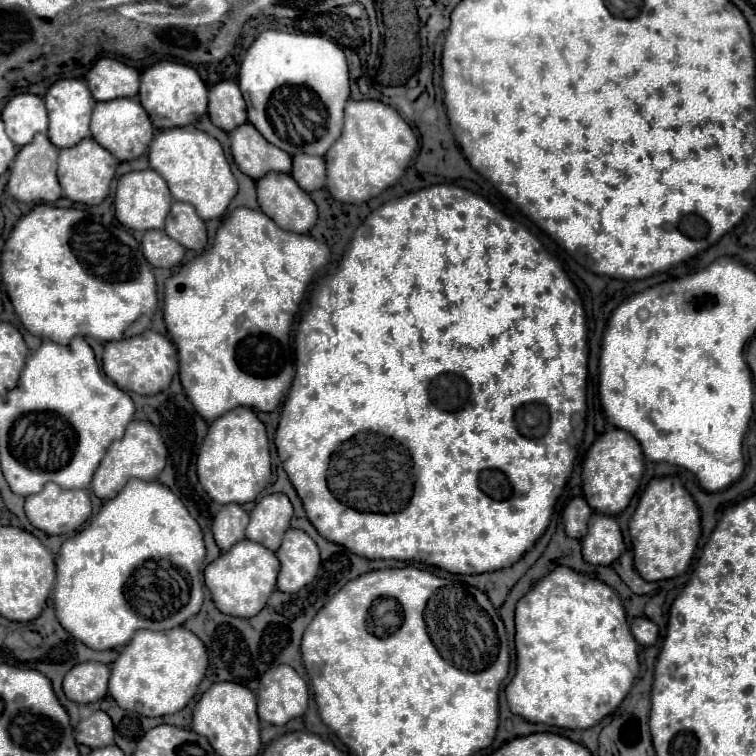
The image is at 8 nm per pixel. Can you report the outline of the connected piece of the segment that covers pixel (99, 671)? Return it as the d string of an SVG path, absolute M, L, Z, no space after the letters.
M79 663L63 679L63 691L69 701L95 703L107 695L109 665L103 663Z

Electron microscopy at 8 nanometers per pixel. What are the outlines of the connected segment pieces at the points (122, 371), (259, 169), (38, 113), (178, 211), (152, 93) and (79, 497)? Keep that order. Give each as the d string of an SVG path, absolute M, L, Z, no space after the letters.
M145 331L141 335L111 341L103 351L103 371L105 375L123 391L133 391L139 395L155 395L169 387L173 375L177 373L177 349L175 345L157 331Z
M243 123L229 133L237 167L251 179L261 179L269 171L291 173L291 155L271 145L251 123Z
M31 93L15 95L3 109L1 119L5 123L9 139L23 147L31 143L37 133L47 133L47 111L41 97Z
M175 201L171 205L169 217L165 221L165 233L181 243L185 249L203 251L207 247L207 229L205 223L195 213L195 207L189 203Z
M161 61L141 75L139 101L145 111L149 111L149 119L153 119L153 125L157 129L187 127L207 113L207 87L193 67L173 61Z
M47 483L41 493L25 499L25 513L33 527L47 535L67 535L83 528L91 517L91 501L83 489L61 489Z

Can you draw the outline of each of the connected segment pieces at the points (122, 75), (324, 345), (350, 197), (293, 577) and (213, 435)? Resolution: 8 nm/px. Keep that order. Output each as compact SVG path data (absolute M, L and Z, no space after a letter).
M99 59L85 77L95 101L109 101L119 97L137 97L139 73L133 67L115 59Z
M431 185L427 189L419 189L415 193L409 193L405 197L393 199L385 205L381 205L377 211L373 211L355 231L353 235L355 247L359 249L357 257L345 257L341 261L341 267L335 273L329 273L327 277L311 295L311 307L301 319L295 335L295 347L297 347L297 363L295 363L295 377L289 389L289 395L285 399L279 427L275 433L275 445L277 445L277 455L279 461L283 463L283 469L293 483L295 491L299 493L305 513L309 521L315 525L315 529L329 541L343 545L345 549L353 551L355 555L361 555L365 559L397 559L397 561L417 561L417 563L427 563L433 567L439 567L447 573L457 573L457 575L479 575L479 573L489 573L497 569L511 567L515 561L519 561L525 551L529 551L537 539L543 535L549 526L551 516L559 507L559 499L563 493L564 486L568 483L574 461L578 456L577 445L583 439L583 429L585 429L585 415L587 415L587 403L585 403L585 385L587 385L587 324L583 303L577 295L575 285L563 271L563 267L547 253L547 249L539 243L539 239L533 235L523 225L516 222L512 217L491 207L483 197L463 189L463 187L453 187L453 185Z
M349 101L345 107L345 127L341 137L325 153L327 189L341 203L365 203L387 187L395 185L405 173L417 151L417 137L401 115L381 101Z
M289 529L275 555L281 561L277 587L285 593L297 593L309 585L321 563L315 541L301 529Z
M235 407L233 411L221 415L219 419L215 419L209 425L205 443L201 445L197 453L197 475L201 487L207 491L207 495L221 505L249 503L272 481L269 438L265 433L265 425L257 419L257 415L251 409Z

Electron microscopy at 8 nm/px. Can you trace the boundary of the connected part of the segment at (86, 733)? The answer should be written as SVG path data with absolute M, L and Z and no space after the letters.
M95 711L91 717L83 719L75 729L75 741L87 745L91 749L107 747L114 744L115 726L109 715L103 711Z

